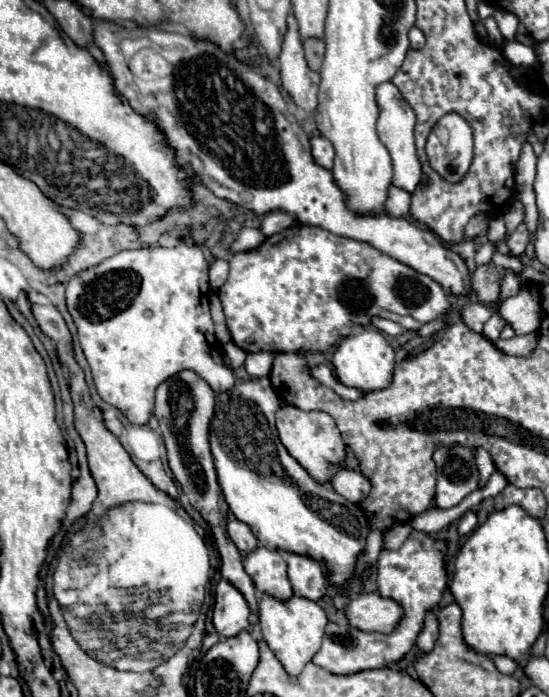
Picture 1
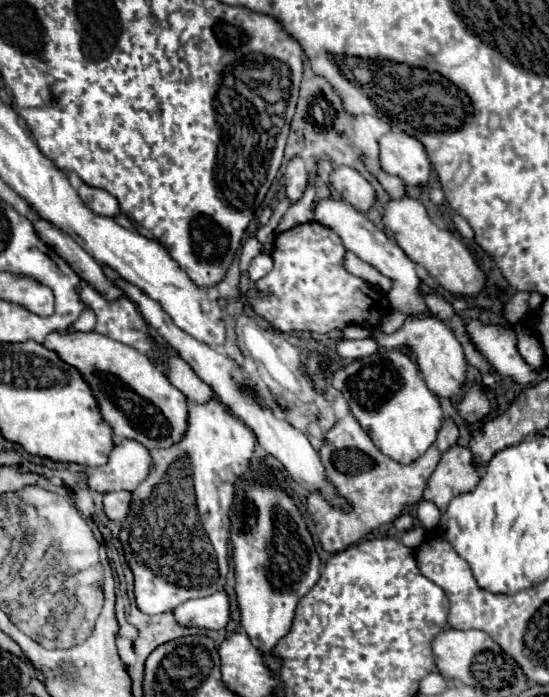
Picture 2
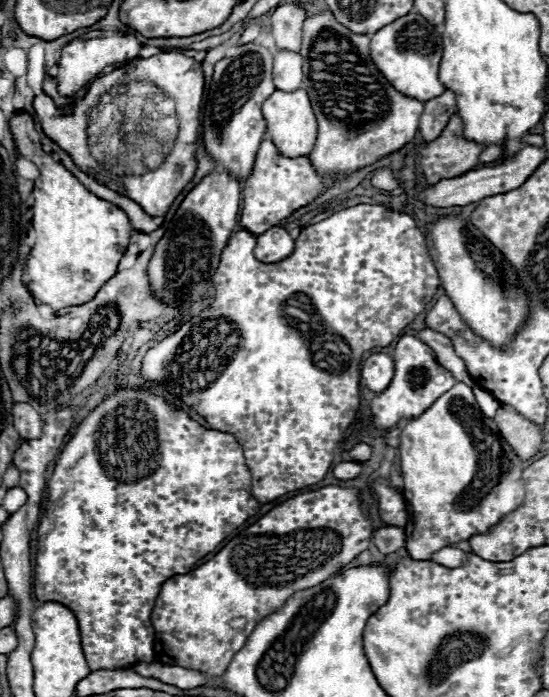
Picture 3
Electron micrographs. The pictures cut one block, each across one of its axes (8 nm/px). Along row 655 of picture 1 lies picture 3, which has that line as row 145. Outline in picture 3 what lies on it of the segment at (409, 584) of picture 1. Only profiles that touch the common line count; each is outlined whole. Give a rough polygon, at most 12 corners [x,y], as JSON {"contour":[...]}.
{"contour":[[304,20],[308,158],[348,178],[414,140],[424,104],[396,92],[370,36]]}

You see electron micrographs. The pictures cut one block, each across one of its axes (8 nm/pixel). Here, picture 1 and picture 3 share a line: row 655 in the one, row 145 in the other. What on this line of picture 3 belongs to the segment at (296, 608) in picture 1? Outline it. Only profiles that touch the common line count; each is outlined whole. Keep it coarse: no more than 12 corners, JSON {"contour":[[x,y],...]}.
{"contour":[[304,90],[262,106],[266,134],[286,158],[308,156],[316,118]]}

